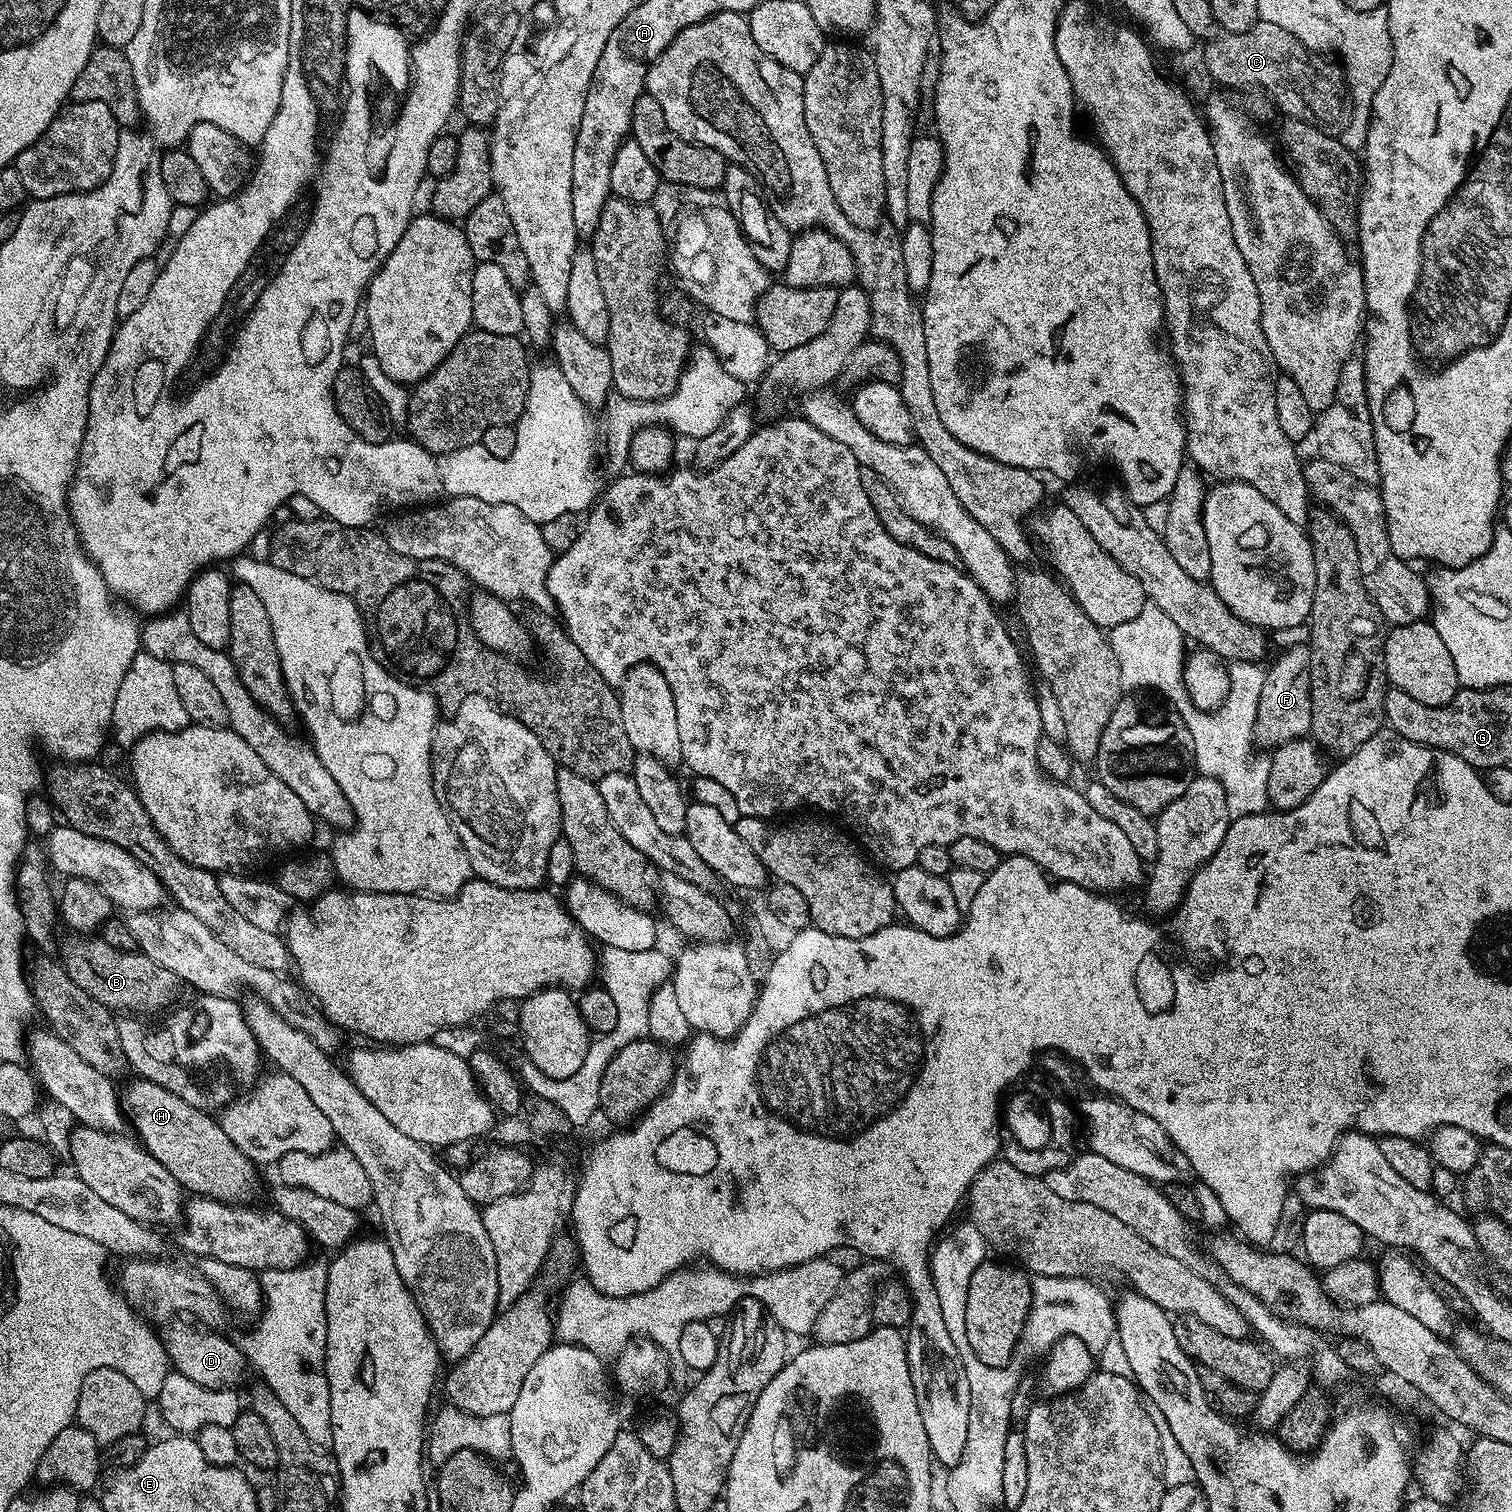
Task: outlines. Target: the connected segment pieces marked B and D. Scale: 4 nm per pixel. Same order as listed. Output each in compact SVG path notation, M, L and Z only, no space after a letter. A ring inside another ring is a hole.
M68 934L58 944L58 959L66 974L90 998L102 1002L102 1006L120 1012L160 1012L182 988L182 981L170 970L150 962L138 950L123 952L106 946L106 942L88 934ZM93 939L93 940L92 940ZM120 1011L120 1012L119 1012Z
M169 1323L165 1327L169 1328L162 1332L164 1349L168 1355L169 1365L186 1378L190 1378L190 1382L194 1382L198 1386L225 1390L236 1386L232 1384L238 1383L243 1378L244 1364L246 1368L246 1357L243 1347L239 1343L236 1345L234 1341L220 1336L224 1334L219 1334L217 1331L209 1330L203 1326L197 1326L195 1323L176 1323Z

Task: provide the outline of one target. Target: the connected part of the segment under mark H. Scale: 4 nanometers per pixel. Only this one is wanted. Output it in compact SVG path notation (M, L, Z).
M132 1078L125 1088L119 1089L118 1095L123 1119L132 1123L131 1131L138 1137L139 1143L150 1155L158 1158L166 1170L170 1170L185 1193L221 1200L227 1204L247 1205L251 1201L248 1199L256 1192L257 1165L248 1160L246 1154L234 1146L234 1142L230 1142L226 1130L222 1130L219 1119L213 1113L203 1112L198 1106L190 1106L190 1102L182 1102L178 1094L170 1094L170 1090L158 1086L158 1082L139 1078Z

